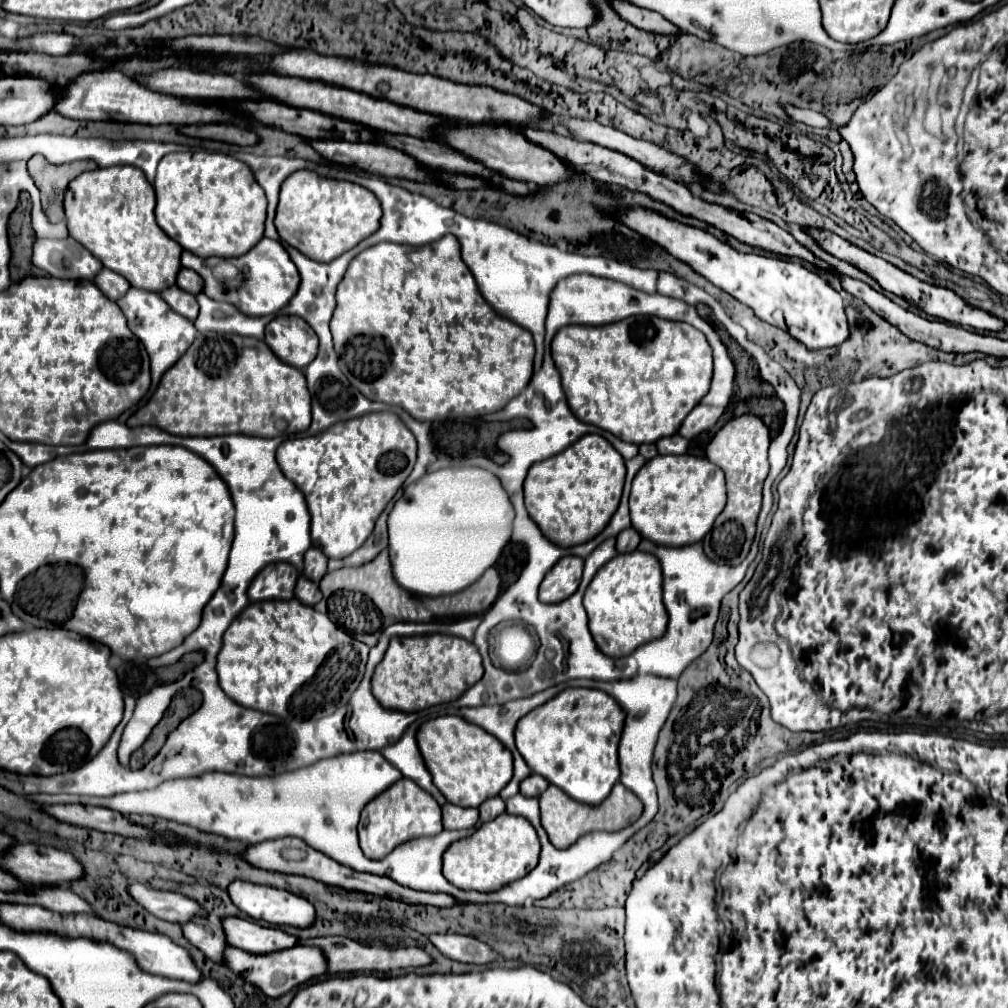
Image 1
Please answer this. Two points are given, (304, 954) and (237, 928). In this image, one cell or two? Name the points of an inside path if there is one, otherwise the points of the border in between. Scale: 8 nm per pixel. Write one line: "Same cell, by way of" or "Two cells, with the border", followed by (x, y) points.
Two cells, with the border (230, 946), (245, 950), (247, 953), (267, 954), (292, 949), (300, 944)

